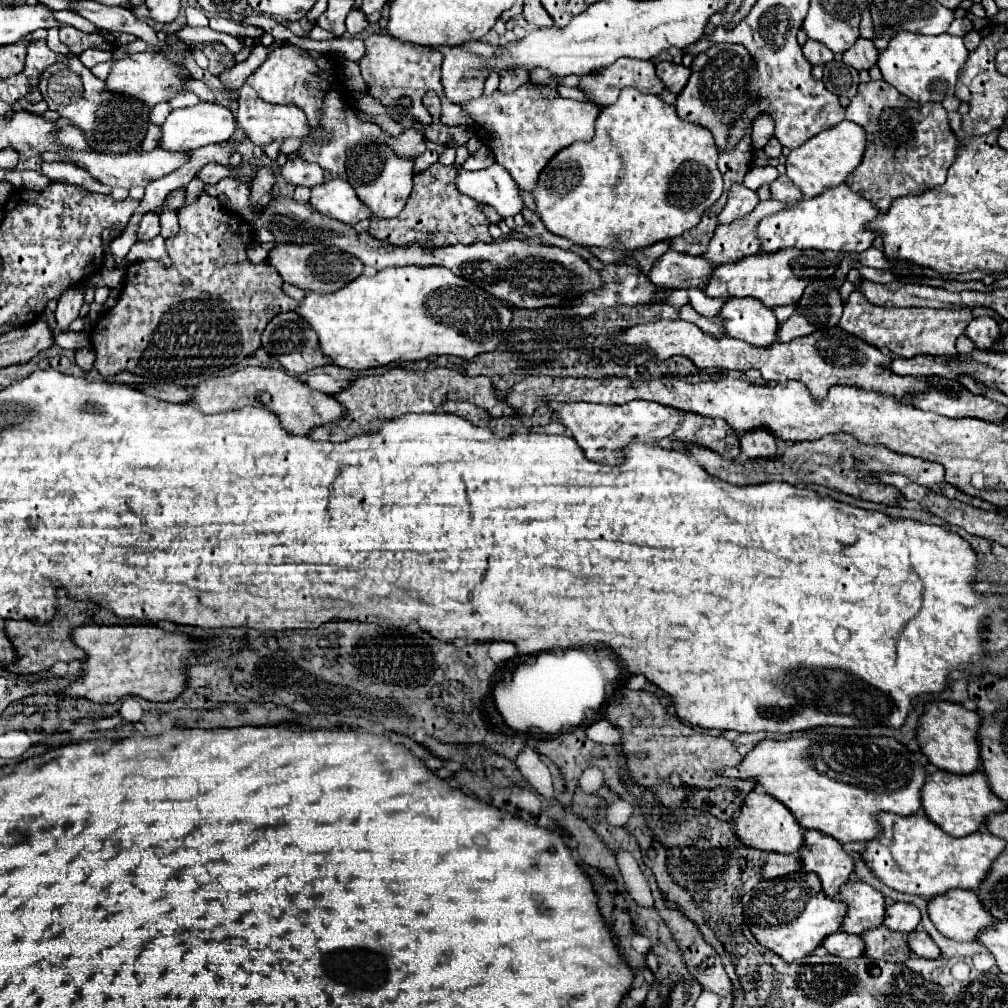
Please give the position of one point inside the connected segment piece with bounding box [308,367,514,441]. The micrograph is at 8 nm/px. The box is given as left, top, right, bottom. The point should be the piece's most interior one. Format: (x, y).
(398, 391)

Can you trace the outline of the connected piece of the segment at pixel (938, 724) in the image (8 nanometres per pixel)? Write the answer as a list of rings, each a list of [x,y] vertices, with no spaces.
[[[934,701],[926,705],[926,711],[920,719],[918,727],[918,741],[924,751],[924,755],[936,765],[938,769],[944,769],[948,773],[968,775],[980,769],[980,747],[978,747],[978,731],[982,725],[982,717],[974,711],[964,709],[958,703],[950,701]]]

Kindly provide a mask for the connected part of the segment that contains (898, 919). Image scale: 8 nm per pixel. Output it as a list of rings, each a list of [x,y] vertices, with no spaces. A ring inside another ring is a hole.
[[[894,903],[886,909],[884,925],[890,927],[892,931],[902,931],[902,933],[912,933],[920,925],[920,909],[912,907],[910,903]]]

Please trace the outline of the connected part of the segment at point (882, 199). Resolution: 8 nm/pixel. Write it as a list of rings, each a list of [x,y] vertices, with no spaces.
[[[868,81],[858,85],[858,93],[846,107],[846,119],[862,125],[866,131],[862,163],[850,173],[846,185],[874,203],[880,213],[886,213],[896,197],[920,193],[946,181],[946,171],[954,161],[956,135],[950,129],[948,111],[942,103],[922,105],[904,97],[886,81]]]

